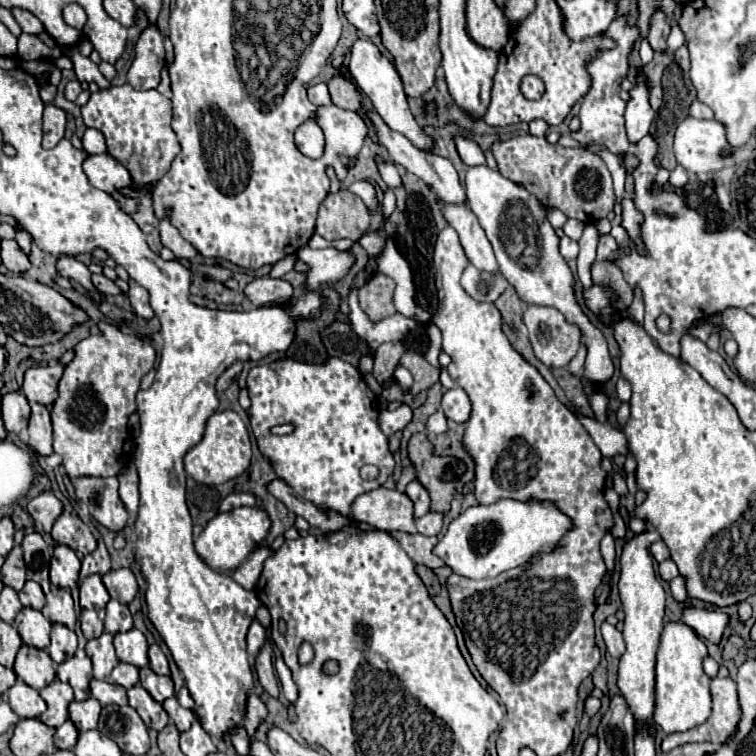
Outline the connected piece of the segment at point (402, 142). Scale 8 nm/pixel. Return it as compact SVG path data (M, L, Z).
M371 111L371 113L369 113L369 121L371 121L373 127L375 127L375 133L377 133L379 143L385 145L387 151L389 151L389 155L393 157L393 163L399 163L399 165L403 165L407 171L411 171L411 173L415 173L417 177L421 177L421 179L437 193L437 197L439 197L441 201L445 201L445 203L465 203L465 201L467 201L465 191L463 191L463 187L459 185L457 171L455 171L455 167L451 165L449 159L443 159L443 157L433 155L433 153L419 151L417 147L413 147L407 137L403 137L401 133L391 131L391 129L383 123L383 119L379 117L377 111Z

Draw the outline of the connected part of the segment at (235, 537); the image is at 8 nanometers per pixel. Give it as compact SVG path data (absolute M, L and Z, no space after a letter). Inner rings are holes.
M239 507L239 509L221 513L215 519L211 519L207 523L207 527L203 529L203 533L195 539L195 549L209 567L229 573L229 571L237 569L249 557L249 553L255 549L255 545L259 545L267 537L269 529L271 529L271 517L265 509Z

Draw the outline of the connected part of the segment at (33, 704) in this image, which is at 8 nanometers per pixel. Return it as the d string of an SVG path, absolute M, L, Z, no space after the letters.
M17 681L9 691L7 691L7 701L11 705L11 709L21 717L21 719L29 719L29 717L39 717L47 705L41 699L39 691L29 687L23 681Z

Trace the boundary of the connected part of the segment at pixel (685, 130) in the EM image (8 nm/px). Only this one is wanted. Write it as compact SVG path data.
M687 117L675 133L675 157L677 163L689 175L705 175L721 171L735 163L733 155L723 155L723 147L729 149L725 129L717 121L701 121Z

